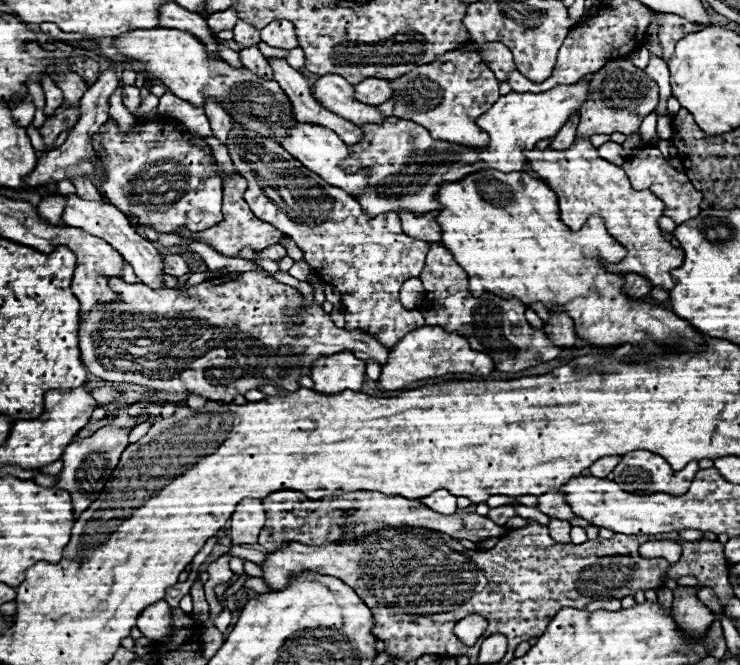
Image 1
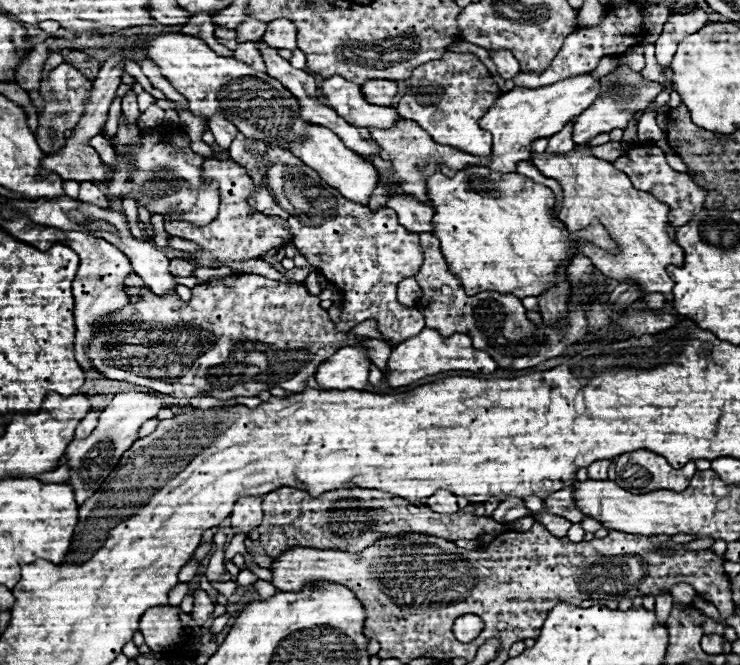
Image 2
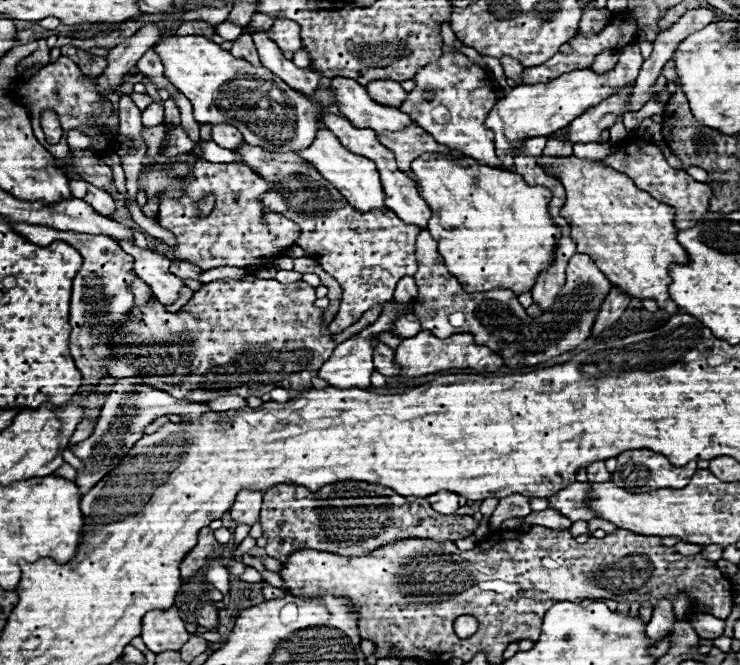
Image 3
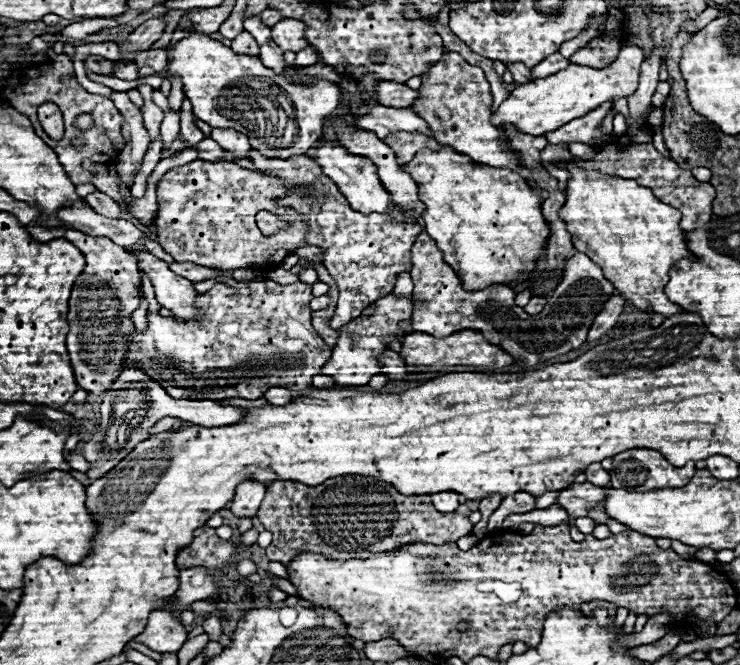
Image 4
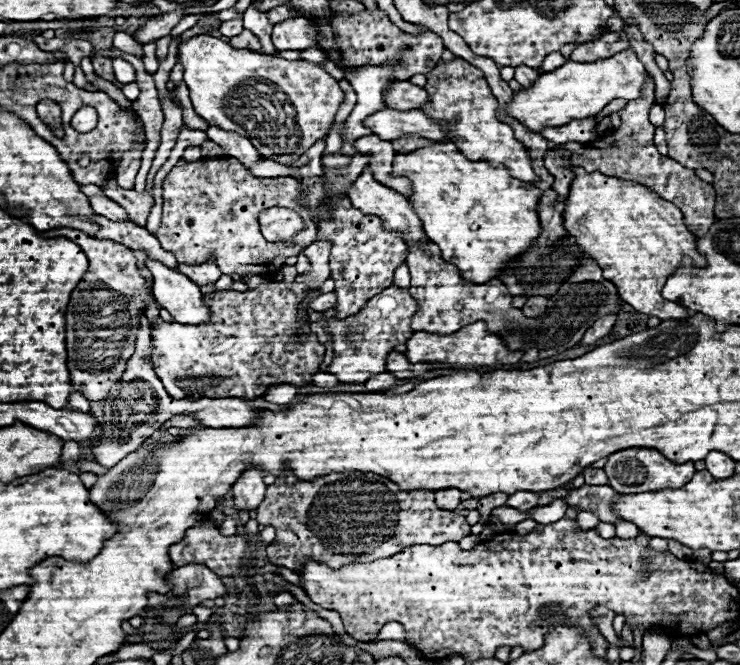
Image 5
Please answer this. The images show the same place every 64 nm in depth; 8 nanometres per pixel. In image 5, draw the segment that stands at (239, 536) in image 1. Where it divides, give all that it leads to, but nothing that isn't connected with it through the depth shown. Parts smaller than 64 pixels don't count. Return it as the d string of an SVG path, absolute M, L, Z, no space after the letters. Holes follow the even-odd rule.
M260 468L246 470L240 476L240 480L236 480L236 484L232 486L234 508L238 512L242 512L242 510L246 510L246 512L256 510L260 506L260 502L264 500L264 492L266 492L266 484L262 482Z

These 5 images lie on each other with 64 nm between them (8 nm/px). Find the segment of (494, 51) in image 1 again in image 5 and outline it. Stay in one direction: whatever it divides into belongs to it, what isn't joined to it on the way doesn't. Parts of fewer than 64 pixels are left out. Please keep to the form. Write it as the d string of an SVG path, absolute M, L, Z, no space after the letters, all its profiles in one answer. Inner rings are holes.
M516 66L514 70L516 70L516 74L514 74L514 80L518 80L518 82L520 82L524 88L532 86L532 84L536 82L536 78L540 76L540 72L538 72L538 70L534 70L534 68L528 68L528 66Z

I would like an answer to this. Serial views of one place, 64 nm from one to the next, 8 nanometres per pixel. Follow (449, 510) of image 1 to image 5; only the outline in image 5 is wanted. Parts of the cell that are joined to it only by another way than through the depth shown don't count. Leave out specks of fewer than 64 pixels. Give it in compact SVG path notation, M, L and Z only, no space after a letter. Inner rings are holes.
M448 488L448 490L440 490L436 492L436 504L442 510L454 510L460 504L460 490L456 488Z

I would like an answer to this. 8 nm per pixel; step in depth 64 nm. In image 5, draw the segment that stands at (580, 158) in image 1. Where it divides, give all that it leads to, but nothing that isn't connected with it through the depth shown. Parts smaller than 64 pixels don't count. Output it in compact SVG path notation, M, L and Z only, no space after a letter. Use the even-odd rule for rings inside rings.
M576 166L572 172L576 178L570 184L562 218L574 242L600 264L604 278L616 284L620 298L634 310L662 320L686 318L686 308L664 300L660 294L664 280L680 266L682 256L690 256L698 268L706 266L706 258L696 250L694 234L684 228L682 212L632 180L616 180L600 172L588 174Z

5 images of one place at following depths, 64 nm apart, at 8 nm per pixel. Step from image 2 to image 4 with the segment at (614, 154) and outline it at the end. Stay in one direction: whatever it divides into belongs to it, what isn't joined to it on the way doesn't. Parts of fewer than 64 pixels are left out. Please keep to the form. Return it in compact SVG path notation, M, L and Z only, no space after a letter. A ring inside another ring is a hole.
M572 142L572 144L570 144L570 152L572 152L574 156L578 156L580 160L590 160L590 158L596 154L596 146L580 144L580 142Z

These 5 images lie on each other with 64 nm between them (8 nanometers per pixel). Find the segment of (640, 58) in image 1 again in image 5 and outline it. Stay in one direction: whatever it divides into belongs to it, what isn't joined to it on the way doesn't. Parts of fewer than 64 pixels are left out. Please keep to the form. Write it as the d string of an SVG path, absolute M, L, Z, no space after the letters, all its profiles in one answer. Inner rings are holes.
M626 48L614 54L612 58L598 62L582 64L568 60L562 68L556 68L548 74L540 74L536 84L532 84L530 88L518 90L512 102L504 106L504 112L506 116L524 124L530 132L540 132L540 128L554 128L560 124L568 124L572 120L594 116L616 98L636 100L640 98L644 80L646 70L632 48Z

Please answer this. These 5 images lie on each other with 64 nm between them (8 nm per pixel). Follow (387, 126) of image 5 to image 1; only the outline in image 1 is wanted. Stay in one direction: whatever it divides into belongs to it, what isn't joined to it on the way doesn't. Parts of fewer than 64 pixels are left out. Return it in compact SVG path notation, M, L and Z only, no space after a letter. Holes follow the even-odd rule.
M320 76L312 84L312 96L324 108L352 120L356 126L360 124L380 124L386 116L382 116L374 106L356 102L352 98L352 84L348 84L342 76Z

